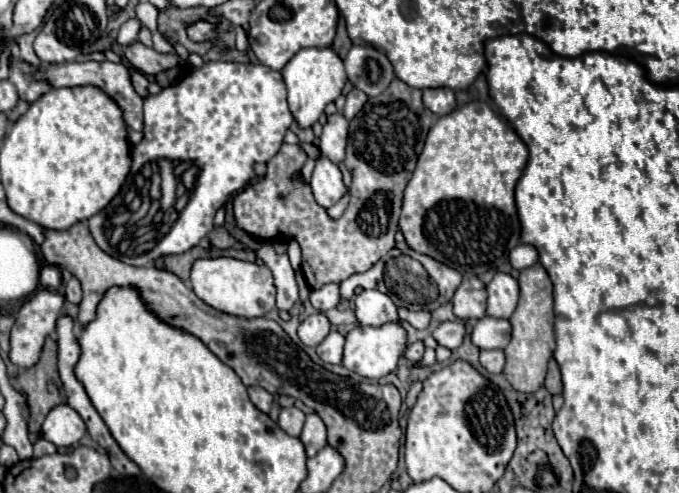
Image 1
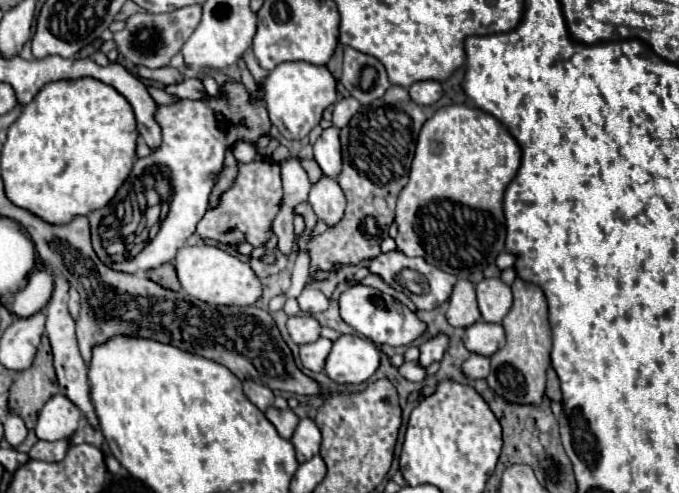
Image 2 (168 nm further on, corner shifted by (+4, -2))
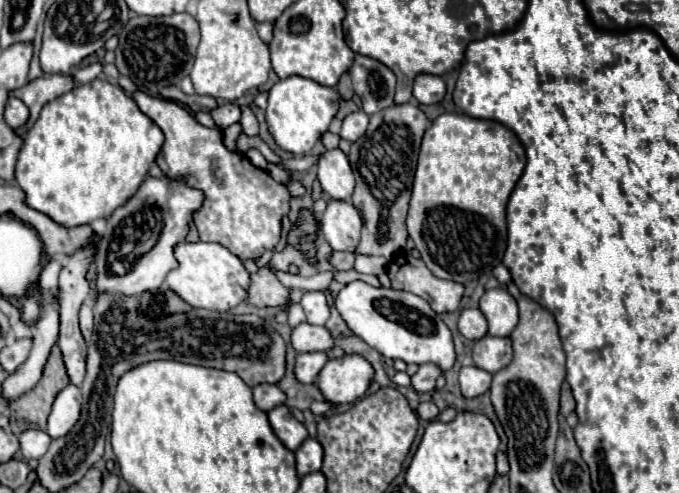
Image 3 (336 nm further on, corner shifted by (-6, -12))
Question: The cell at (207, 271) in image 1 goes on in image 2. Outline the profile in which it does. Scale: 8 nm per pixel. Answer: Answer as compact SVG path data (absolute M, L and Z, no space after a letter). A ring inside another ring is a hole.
M183 246L177 252L175 268L181 286L189 296L213 306L253 306L263 296L261 280L255 270L239 258L213 246Z

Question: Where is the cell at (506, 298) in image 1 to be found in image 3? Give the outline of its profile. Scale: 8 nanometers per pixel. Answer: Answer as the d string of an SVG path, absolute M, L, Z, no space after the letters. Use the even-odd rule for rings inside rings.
M505 288L487 290L481 300L479 308L489 322L491 336L509 336L517 326L517 302L509 296Z

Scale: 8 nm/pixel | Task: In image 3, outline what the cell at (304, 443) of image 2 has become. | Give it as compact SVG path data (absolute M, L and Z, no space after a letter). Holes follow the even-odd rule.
M307 438L295 452L297 458L297 474L305 476L311 472L321 470L321 462L323 462L323 448L317 440Z

